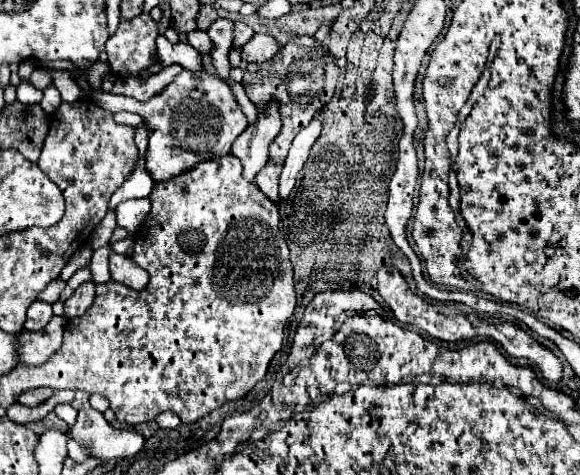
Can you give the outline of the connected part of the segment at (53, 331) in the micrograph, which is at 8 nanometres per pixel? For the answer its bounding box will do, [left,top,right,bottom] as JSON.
[17,318,65,366]

